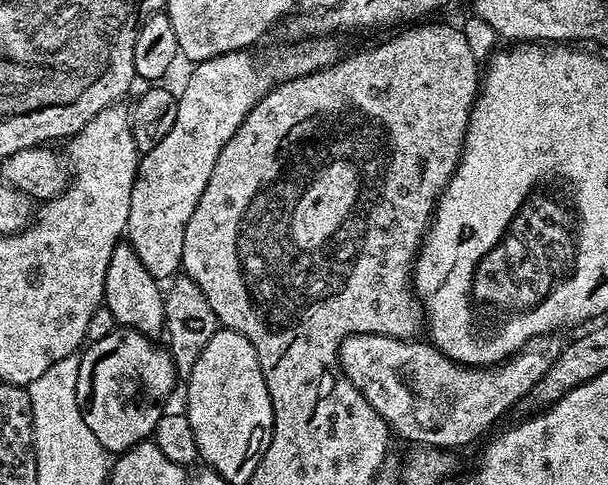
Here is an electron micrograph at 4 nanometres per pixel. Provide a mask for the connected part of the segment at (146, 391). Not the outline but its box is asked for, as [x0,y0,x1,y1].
[77,327,177,454]

